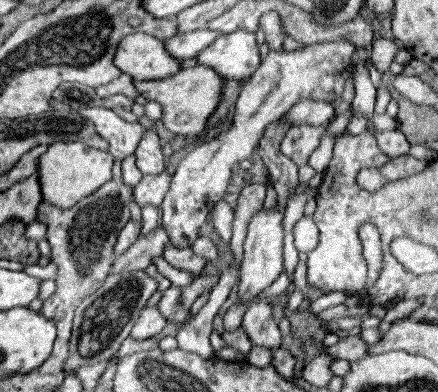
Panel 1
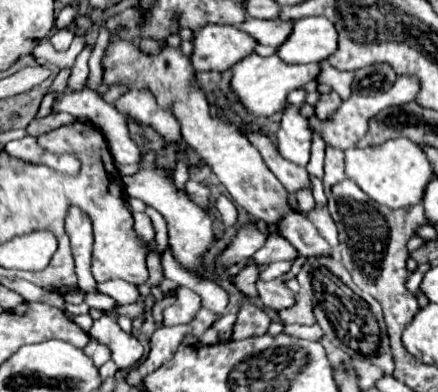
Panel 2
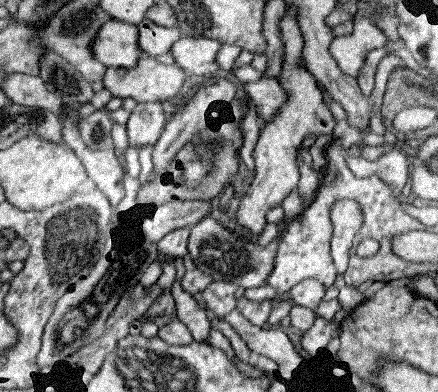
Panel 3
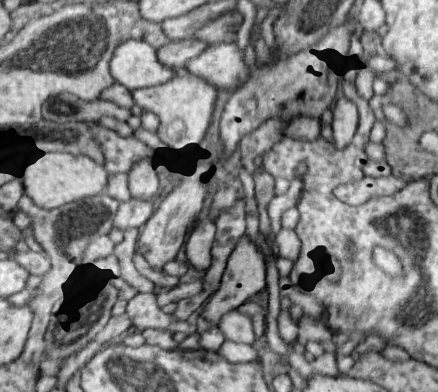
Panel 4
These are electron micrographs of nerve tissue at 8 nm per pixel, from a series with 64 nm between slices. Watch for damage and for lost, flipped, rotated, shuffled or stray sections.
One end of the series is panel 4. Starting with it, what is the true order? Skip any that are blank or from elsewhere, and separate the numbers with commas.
4, 1, 2, 3

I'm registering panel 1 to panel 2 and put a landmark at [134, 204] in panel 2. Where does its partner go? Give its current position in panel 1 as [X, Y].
[310, 208]

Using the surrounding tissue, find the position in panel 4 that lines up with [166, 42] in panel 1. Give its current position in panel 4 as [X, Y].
[150, 49]

